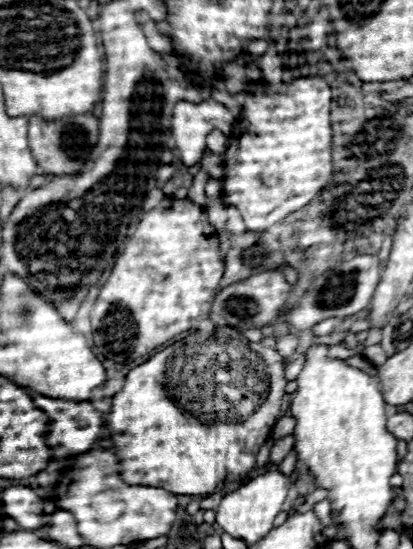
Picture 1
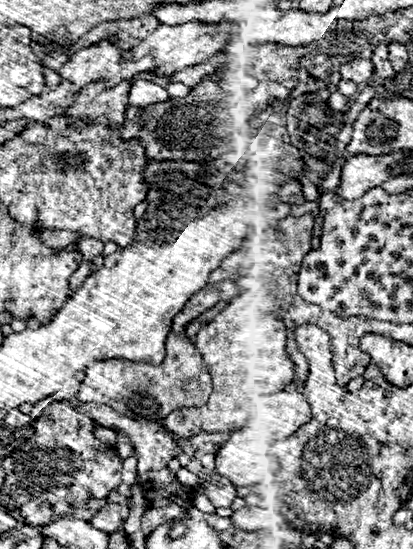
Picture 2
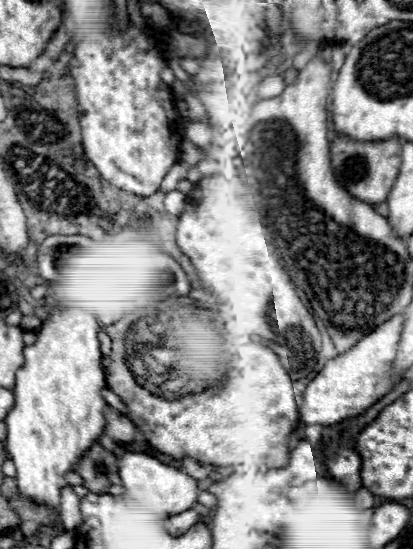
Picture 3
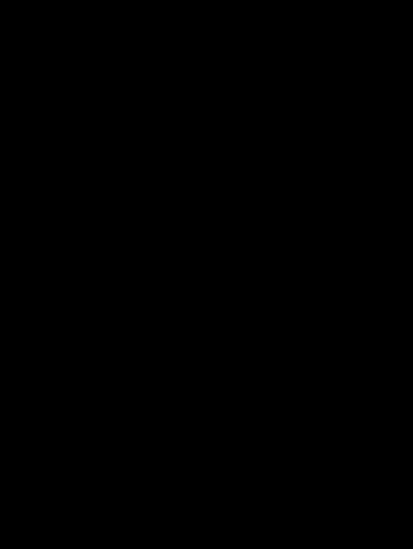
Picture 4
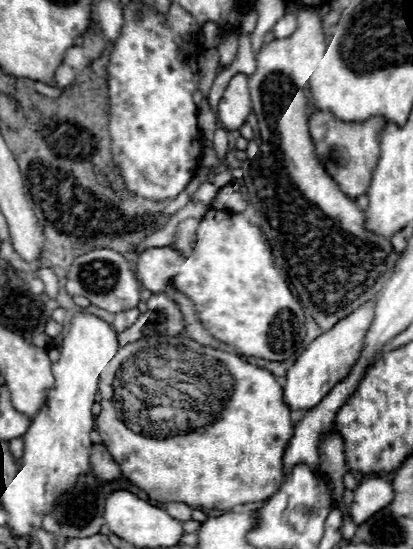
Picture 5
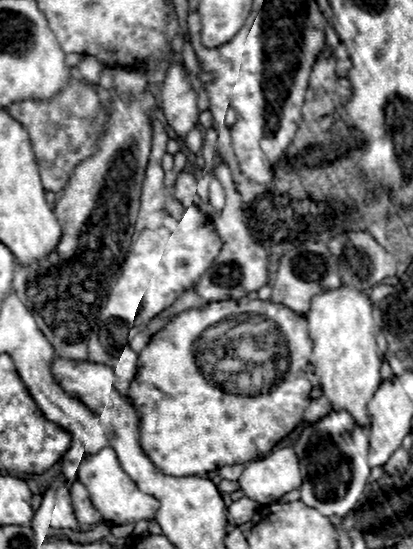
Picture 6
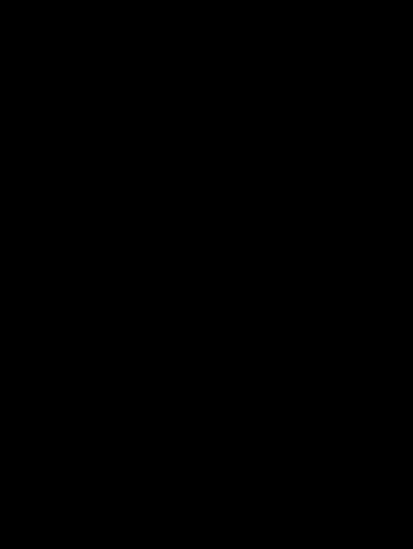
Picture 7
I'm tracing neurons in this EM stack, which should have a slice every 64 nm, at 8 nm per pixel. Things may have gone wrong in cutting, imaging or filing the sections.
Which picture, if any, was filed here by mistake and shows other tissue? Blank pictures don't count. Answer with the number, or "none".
2

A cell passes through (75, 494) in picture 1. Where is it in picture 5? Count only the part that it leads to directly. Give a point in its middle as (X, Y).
(294, 523)

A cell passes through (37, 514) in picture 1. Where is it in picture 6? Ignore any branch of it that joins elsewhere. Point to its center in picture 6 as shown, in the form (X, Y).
(2, 501)

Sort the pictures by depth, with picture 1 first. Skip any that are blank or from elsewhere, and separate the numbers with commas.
1, 3, 5, 6

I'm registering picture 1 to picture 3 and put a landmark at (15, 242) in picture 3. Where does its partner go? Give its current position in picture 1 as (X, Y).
(399, 267)

